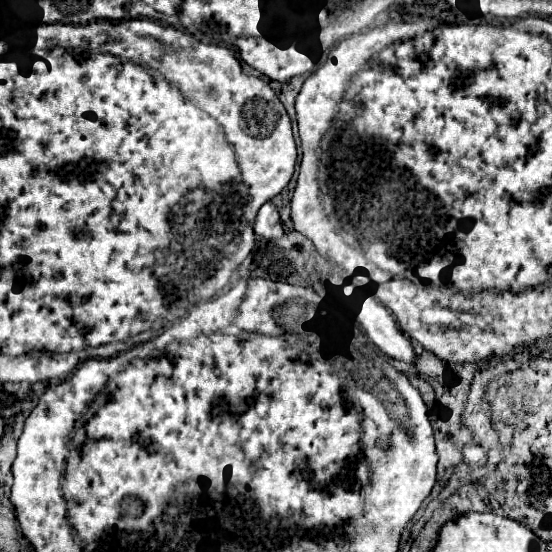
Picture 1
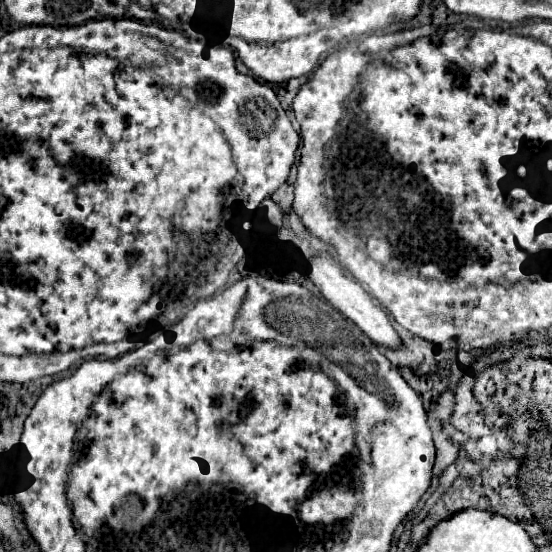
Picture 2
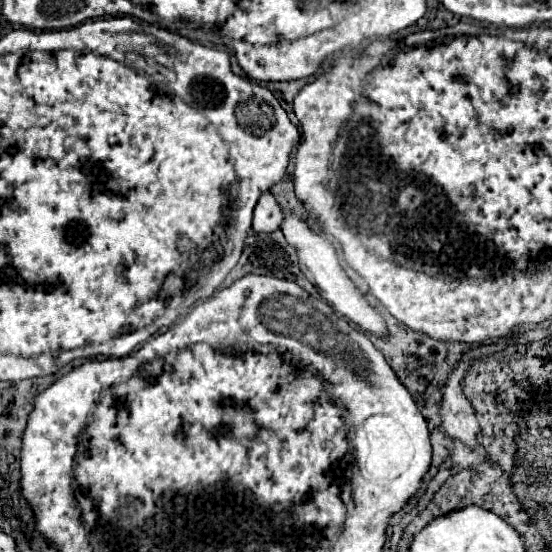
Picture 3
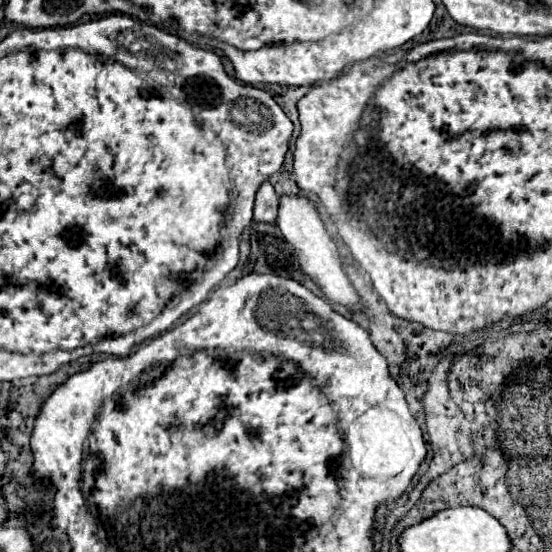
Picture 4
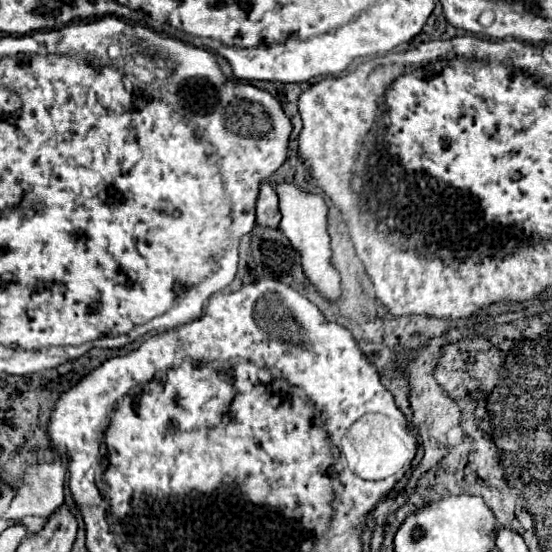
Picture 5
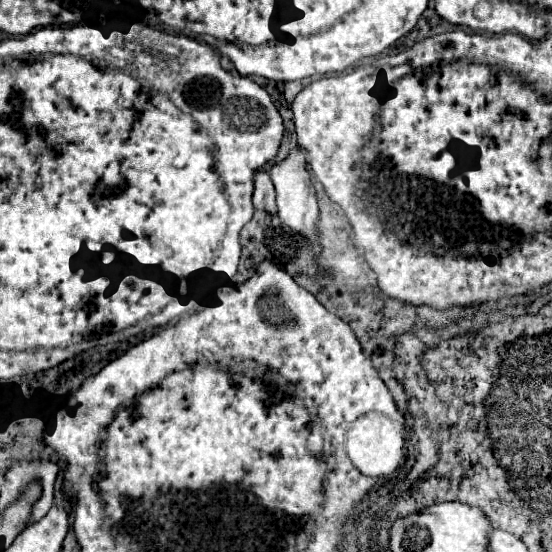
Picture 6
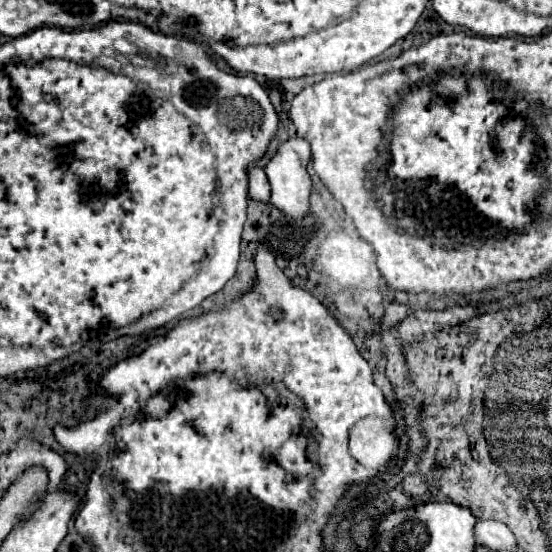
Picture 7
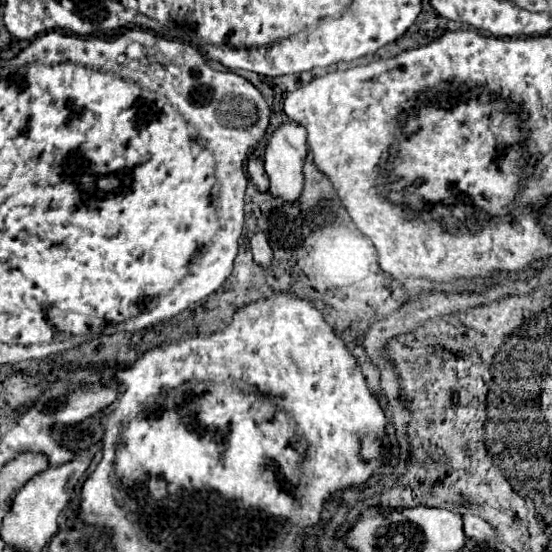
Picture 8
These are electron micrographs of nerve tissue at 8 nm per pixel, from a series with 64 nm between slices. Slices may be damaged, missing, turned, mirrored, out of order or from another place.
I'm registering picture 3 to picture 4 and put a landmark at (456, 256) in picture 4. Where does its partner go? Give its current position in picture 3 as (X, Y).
(460, 262)

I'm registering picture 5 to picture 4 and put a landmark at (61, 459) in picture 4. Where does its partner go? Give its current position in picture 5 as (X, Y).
(70, 449)

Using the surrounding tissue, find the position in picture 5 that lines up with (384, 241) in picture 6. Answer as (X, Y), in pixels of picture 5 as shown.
(387, 240)

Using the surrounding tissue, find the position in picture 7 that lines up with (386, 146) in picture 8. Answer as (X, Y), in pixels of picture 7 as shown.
(389, 149)

